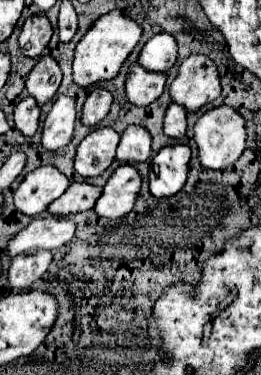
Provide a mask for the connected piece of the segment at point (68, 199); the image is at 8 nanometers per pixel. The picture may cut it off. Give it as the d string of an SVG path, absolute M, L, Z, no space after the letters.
M72 182L68 190L48 206L48 212L54 216L68 216L84 210L92 210L96 200L100 198L102 188L86 184L86 182Z

